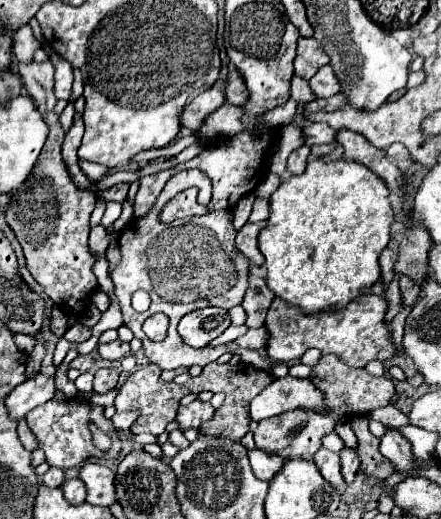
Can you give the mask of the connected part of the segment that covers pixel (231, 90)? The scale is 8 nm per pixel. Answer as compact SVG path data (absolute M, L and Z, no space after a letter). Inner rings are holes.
M232 64L228 68L228 78L226 78L224 94L226 94L226 102L234 104L234 106L242 106L246 102L246 96L248 96L246 84L244 84L242 76L238 74L238 70Z

